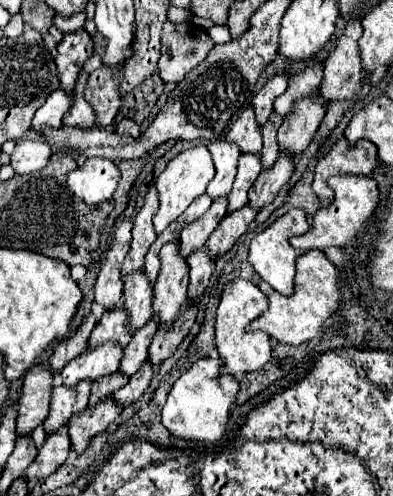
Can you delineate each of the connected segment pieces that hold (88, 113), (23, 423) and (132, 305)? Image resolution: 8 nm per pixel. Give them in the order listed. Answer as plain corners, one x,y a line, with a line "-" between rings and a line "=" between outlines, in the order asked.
78,93
78,99
74,101
74,105
70,107
70,111
66,113
66,117
62,119
62,125
68,127
78,127
78,129
88,129
96,123
96,113
92,109
90,103
84,101
82,93
=
36,365
26,377
22,397
18,401
18,435
30,435
46,417
52,393
52,373
44,365
=
142,271
124,279
124,309
128,313
128,331
136,333
152,317
152,285

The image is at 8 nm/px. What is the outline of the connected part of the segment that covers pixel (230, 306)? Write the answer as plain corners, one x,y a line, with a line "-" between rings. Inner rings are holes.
234,279
224,287
216,311
216,349
224,359
224,367
222,367
224,373
244,375
244,373
260,371
272,359
270,337
246,331
246,323
252,323
256,317
260,317
264,309
268,309
268,297
252,281

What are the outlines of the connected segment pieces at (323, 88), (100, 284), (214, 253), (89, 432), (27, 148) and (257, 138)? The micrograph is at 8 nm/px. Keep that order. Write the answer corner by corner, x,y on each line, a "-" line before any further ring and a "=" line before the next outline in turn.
358,17
352,19
342,37
336,41
336,49
328,55
324,65
324,79
320,85
320,97
330,101
346,101
362,89
362,63
358,39
364,33
=
114,243
106,253
106,261
102,263
102,269
98,273
94,295
96,295
96,303
100,303
104,309
114,309
122,299
120,267
124,263
126,253
128,253
128,245
=
244,205
242,209
226,215
220,221
220,225
216,227
216,231
210,235
210,239
206,241
206,245
204,245
204,249
208,249
208,255
212,259
218,259
218,257
226,255
236,245
236,241
240,239
240,235
246,233
246,229
254,221
256,213
258,213
256,209
=
106,399
106,401
98,403
96,407
88,407
82,415
72,417
70,425
68,425
72,451
76,455
84,453
84,449
88,449
92,437
96,437
98,433
106,431
108,425
118,415
120,415
120,407
112,399
=
26,139
16,143
16,151
12,153
12,169
18,175
28,175
34,171
40,171
48,165
48,159
52,155
52,149
42,139
=
248,107
228,129
226,141
232,141
240,147
242,153
254,153
258,155
262,151
262,133
260,127
256,127
254,109

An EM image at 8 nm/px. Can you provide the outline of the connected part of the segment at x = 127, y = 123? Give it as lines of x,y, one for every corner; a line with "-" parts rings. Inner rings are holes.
122,119
118,125
116,125
116,131
120,135
134,135
134,139
140,135
140,127
132,121
132,119

